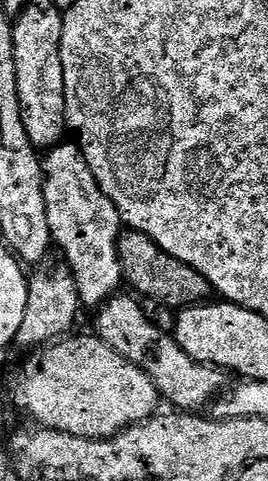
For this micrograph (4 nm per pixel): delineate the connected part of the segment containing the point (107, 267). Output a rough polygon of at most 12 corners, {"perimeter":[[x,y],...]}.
{"perimeter":[[43,156],[53,244],[99,308],[125,282],[122,220],[86,157]]}

